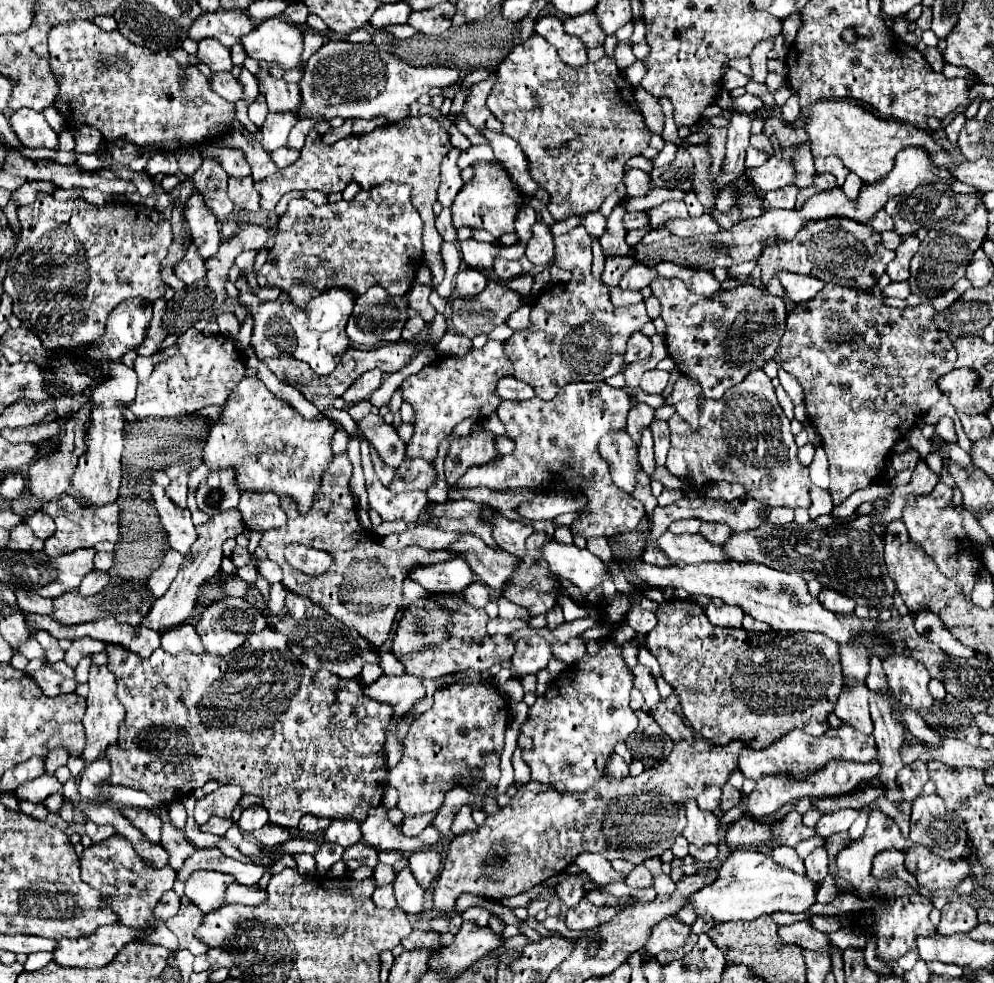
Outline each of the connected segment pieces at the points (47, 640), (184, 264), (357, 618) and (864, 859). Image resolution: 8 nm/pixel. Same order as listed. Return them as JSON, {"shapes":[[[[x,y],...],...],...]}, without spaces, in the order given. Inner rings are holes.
{"shapes":[[[[33,631],[33,639],[37,639],[41,643],[41,647],[45,649],[45,655],[51,663],[55,661],[63,661],[65,651],[59,647],[59,641],[53,639],[53,635],[49,635],[49,631]]],[[[189,245],[187,253],[183,255],[183,259],[177,261],[175,275],[181,281],[185,281],[187,285],[193,285],[195,281],[205,277],[205,261],[201,261],[201,257],[197,255],[197,247],[195,245]]],[[[347,453],[333,457],[333,461],[331,461],[327,473],[323,475],[321,489],[319,489],[317,495],[315,495],[313,509],[311,509],[307,515],[299,515],[299,513],[297,513],[297,507],[293,505],[291,499],[281,499],[281,507],[283,507],[285,513],[287,513],[287,525],[267,531],[285,531],[285,533],[289,533],[289,537],[295,539],[293,543],[326,550],[333,555],[333,565],[331,565],[325,573],[321,573],[319,577],[309,577],[309,575],[305,575],[305,573],[301,573],[301,571],[295,571],[285,560],[285,565],[281,567],[283,571],[283,581],[281,581],[281,583],[285,585],[285,589],[289,589],[289,591],[293,591],[293,593],[297,593],[297,595],[303,595],[303,597],[307,597],[307,599],[311,599],[313,605],[325,609],[329,615],[333,615],[333,617],[339,619],[341,623],[345,623],[347,627],[355,629],[355,631],[357,631],[365,641],[369,641],[371,645],[381,647],[381,645],[389,639],[391,625],[393,625],[393,619],[395,619],[397,609],[403,605],[403,603],[401,603],[401,583],[407,579],[407,569],[413,567],[413,565],[441,563],[441,561],[453,559],[455,555],[449,553],[449,551],[427,551],[427,549],[421,549],[421,547],[405,547],[405,549],[401,549],[401,551],[391,551],[391,549],[381,547],[379,541],[375,539],[375,535],[363,531],[363,529],[359,527],[359,523],[357,523],[357,517],[355,517],[357,505],[355,505],[355,499],[353,499],[353,495],[351,495],[351,491],[349,491],[349,479],[351,479],[351,461],[347,459]]],[[[873,810],[869,813],[869,823],[867,823],[867,831],[865,831],[863,839],[851,841],[845,849],[841,849],[837,853],[837,857],[835,857],[837,859],[837,873],[831,875],[833,881],[835,879],[849,881],[853,887],[851,893],[857,899],[861,899],[861,901],[875,899],[877,901],[875,909],[879,909],[879,907],[885,909],[885,913],[879,917],[857,917],[857,921],[855,921],[855,925],[863,927],[865,931],[869,931],[877,939],[877,957],[883,961],[897,961],[907,951],[915,949],[917,937],[935,933],[935,927],[929,921],[929,913],[933,909],[933,903],[929,901],[929,897],[917,895],[917,891],[913,891],[901,879],[877,879],[871,875],[873,857],[877,853],[881,853],[883,849],[891,849],[891,847],[903,851],[907,847],[907,839],[901,835],[895,821],[883,812]]]]}

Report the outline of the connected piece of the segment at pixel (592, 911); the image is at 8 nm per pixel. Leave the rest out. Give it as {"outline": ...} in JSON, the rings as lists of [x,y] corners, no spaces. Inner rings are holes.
{"outline":[[[583,897],[575,907],[567,909],[565,913],[565,925],[567,929],[573,931],[585,931],[585,929],[593,929],[603,921],[609,921],[617,911],[625,909],[627,905],[615,905],[615,907],[597,907],[593,905],[587,897]]]}

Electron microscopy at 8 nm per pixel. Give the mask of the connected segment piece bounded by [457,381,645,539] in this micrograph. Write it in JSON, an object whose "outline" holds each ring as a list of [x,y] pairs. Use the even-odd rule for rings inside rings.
{"outline":[[[569,383],[563,387],[551,401],[543,401],[539,397],[525,401],[501,401],[497,407],[499,419],[505,425],[505,435],[515,443],[515,451],[511,455],[501,455],[501,463],[485,463],[477,469],[469,469],[459,481],[459,487],[487,487],[491,491],[507,491],[507,489],[543,489],[543,491],[565,491],[565,493],[581,493],[587,497],[587,505],[577,513],[579,517],[571,523],[573,535],[579,537],[611,537],[619,533],[633,531],[641,519],[645,517],[645,507],[641,501],[621,491],[609,475],[609,465],[599,455],[599,441],[609,431],[625,431],[627,429],[627,411],[629,411],[629,395],[623,389],[615,389],[607,383]]]}

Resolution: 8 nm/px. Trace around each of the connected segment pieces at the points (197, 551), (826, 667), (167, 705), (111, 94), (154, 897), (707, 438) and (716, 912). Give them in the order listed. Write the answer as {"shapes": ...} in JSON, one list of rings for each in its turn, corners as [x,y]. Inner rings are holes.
{"shapes":[[[[229,509],[225,513],[219,513],[215,517],[211,517],[211,521],[205,525],[205,527],[197,527],[197,541],[193,545],[193,555],[189,555],[189,559],[183,559],[181,563],[181,569],[177,573],[177,577],[173,579],[169,591],[157,599],[151,607],[151,611],[143,617],[141,621],[141,627],[149,627],[149,629],[159,629],[159,631],[169,631],[169,627],[175,627],[175,625],[181,625],[185,623],[191,613],[193,613],[193,607],[195,607],[195,599],[197,599],[197,593],[199,593],[199,585],[205,581],[205,579],[211,579],[215,577],[215,573],[219,571],[219,565],[221,565],[221,557],[223,557],[223,551],[221,551],[221,545],[229,539],[229,537],[237,537],[239,533],[243,533],[245,529],[245,521],[241,519],[241,513],[237,509]]],[[[693,599],[659,603],[655,615],[659,623],[647,635],[646,647],[657,657],[663,679],[679,695],[685,719],[703,739],[715,745],[741,739],[765,749],[793,729],[809,735],[827,731],[827,715],[843,679],[839,643],[819,633],[753,635],[743,627],[715,627]]],[[[271,629],[253,633],[237,651],[225,657],[209,653],[193,655],[189,651],[169,655],[157,649],[143,663],[135,663],[141,661],[135,653],[113,643],[107,643],[105,653],[109,659],[107,667],[117,681],[117,699],[127,709],[119,741],[107,749],[111,763],[109,785],[143,791],[167,785],[165,791],[173,791],[173,795],[181,791],[181,797],[203,787],[207,781],[237,785],[245,795],[261,797],[269,811],[269,821],[287,829],[297,827],[307,813],[365,821],[369,809],[381,803],[387,787],[383,743],[393,707],[369,699],[355,679],[339,679],[329,671],[307,669],[289,651],[283,633]]],[[[73,21],[73,23],[59,23],[57,27],[53,27],[53,31],[49,33],[49,53],[51,53],[51,71],[53,75],[57,75],[57,83],[61,83],[59,87],[59,95],[57,99],[53,101],[53,107],[65,117],[67,125],[91,125],[95,129],[99,129],[103,133],[105,139],[129,139],[131,143],[135,143],[137,147],[143,147],[143,145],[155,145],[157,149],[161,151],[177,151],[177,149],[197,149],[199,145],[203,143],[209,143],[213,141],[215,137],[219,137],[221,133],[225,133],[233,121],[235,121],[235,103],[231,101],[225,101],[223,97],[219,97],[213,89],[211,89],[211,83],[209,79],[197,69],[197,65],[187,65],[185,71],[181,71],[179,63],[171,57],[169,51],[149,51],[149,47],[143,47],[143,45],[135,45],[131,43],[129,39],[125,39],[125,35],[121,35],[117,29],[115,31],[103,31],[101,27],[97,27],[93,21]]],[[[113,835],[113,839],[105,839],[91,847],[83,849],[79,857],[81,879],[93,889],[101,891],[102,906],[108,905],[119,917],[119,923],[125,927],[147,927],[153,921],[153,909],[161,901],[163,893],[173,889],[175,871],[167,865],[165,875],[157,869],[147,867],[141,857],[133,851],[133,845],[123,835]]],[[[751,371],[745,381],[725,391],[721,399],[705,399],[699,397],[699,427],[691,433],[691,425],[681,417],[669,419],[671,431],[671,449],[667,455],[667,469],[683,479],[687,485],[701,489],[709,483],[729,481],[739,483],[745,487],[747,495],[757,501],[765,501],[771,507],[809,507],[809,471],[803,471],[801,463],[797,461],[797,445],[793,433],[789,429],[789,419],[785,417],[781,405],[777,403],[775,389],[771,379],[761,371]]],[[[739,849],[729,855],[725,867],[719,869],[719,877],[711,885],[689,895],[687,905],[691,905],[699,917],[709,913],[715,923],[751,921],[775,911],[803,913],[815,903],[815,889],[815,881],[779,867],[769,855],[751,849]]]]}

